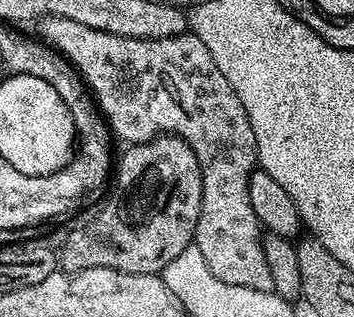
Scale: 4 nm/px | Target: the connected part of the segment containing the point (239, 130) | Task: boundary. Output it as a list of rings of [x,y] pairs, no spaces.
[[[59,16],[45,17],[40,27],[41,39],[55,53],[65,57],[88,85],[101,115],[115,137],[126,140],[127,145],[142,144],[145,140],[153,140],[155,136],[163,134],[178,136],[188,142],[202,171],[202,205],[194,231],[193,247],[204,254],[208,270],[212,270],[212,274],[216,274],[220,282],[272,292],[272,273],[268,271],[268,262],[262,249],[264,232],[256,218],[256,210],[252,210],[252,198],[248,198],[248,178],[256,171],[258,163],[256,134],[252,134],[248,114],[244,106],[240,106],[236,90],[232,90],[228,78],[220,74],[220,66],[212,62],[208,46],[204,46],[204,42],[200,42],[200,38],[193,34],[155,40],[113,36],[111,32],[92,30],[88,26],[80,26],[80,22]]]

